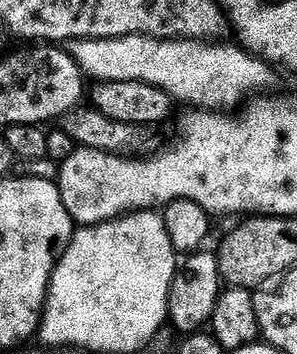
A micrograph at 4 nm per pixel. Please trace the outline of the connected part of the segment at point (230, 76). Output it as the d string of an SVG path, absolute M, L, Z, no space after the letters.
M125 35L113 39L86 37L84 41L70 42L69 52L83 74L95 77L96 82L147 83L163 89L176 102L185 101L189 107L235 111L252 95L267 91L263 89L274 83L276 70L262 57L248 53L238 44L227 44Z

